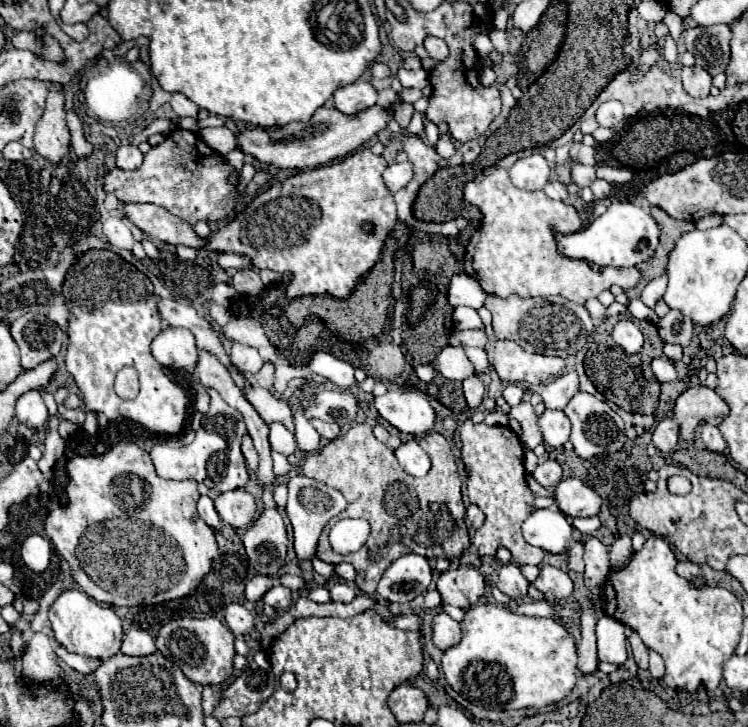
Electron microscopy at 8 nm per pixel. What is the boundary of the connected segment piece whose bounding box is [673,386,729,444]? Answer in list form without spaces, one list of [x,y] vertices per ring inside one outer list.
[[[693,386],[677,398],[673,412],[679,424],[679,436],[687,444],[693,444],[699,422],[721,424],[729,414],[729,406],[719,394],[715,394],[715,390],[707,386]]]

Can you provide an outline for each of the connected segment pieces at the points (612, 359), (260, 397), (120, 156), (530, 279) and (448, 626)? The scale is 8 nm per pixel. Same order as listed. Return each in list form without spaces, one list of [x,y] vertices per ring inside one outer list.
[[[609,318],[603,324],[595,328],[593,342],[589,346],[589,352],[585,354],[585,372],[589,380],[595,384],[595,388],[611,402],[621,406],[627,412],[639,412],[639,414],[655,414],[657,400],[659,400],[659,380],[651,372],[651,360],[663,356],[663,342],[659,340],[657,328],[653,324],[645,326],[645,346],[639,354],[625,354],[613,340],[611,330],[615,326],[615,320]]]
[[[255,386],[245,388],[245,396],[267,424],[271,424],[271,420],[279,420],[281,424],[287,424],[287,428],[293,428],[293,412],[285,400],[277,400],[271,392]]]
[[[125,144],[125,146],[119,146],[115,152],[115,164],[123,170],[135,170],[139,168],[141,162],[143,162],[143,154],[137,146]]]
[[[487,168],[479,178],[467,184],[465,188],[465,200],[477,206],[483,212],[483,224],[481,228],[471,236],[471,242],[467,246],[465,254],[465,272],[475,278],[481,288],[487,294],[495,294],[501,298],[507,298],[511,294],[517,296],[563,296],[577,304],[585,304],[587,298],[599,296],[603,290],[609,290],[613,284],[621,286],[623,290],[633,288],[641,280],[641,272],[637,268],[601,268],[595,270],[583,260],[571,260],[559,254],[555,234],[573,234],[579,232],[581,218],[577,210],[571,204],[551,200],[545,196],[545,192],[525,192],[509,180],[509,172],[505,168]]]
[[[441,612],[433,618],[433,642],[439,650],[447,650],[461,640],[461,628],[459,622],[455,622],[449,614]]]

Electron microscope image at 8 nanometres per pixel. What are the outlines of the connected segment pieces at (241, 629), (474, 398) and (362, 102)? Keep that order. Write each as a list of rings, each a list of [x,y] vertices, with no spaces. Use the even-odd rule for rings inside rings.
[[[231,604],[225,608],[225,622],[237,638],[247,636],[253,630],[253,614],[241,604]]]
[[[469,376],[467,380],[463,380],[463,394],[465,394],[469,408],[479,408],[483,402],[485,386],[477,376]]]
[[[355,80],[353,84],[347,84],[333,94],[335,108],[343,114],[357,114],[361,110],[371,108],[377,102],[377,90],[371,86],[369,80]]]

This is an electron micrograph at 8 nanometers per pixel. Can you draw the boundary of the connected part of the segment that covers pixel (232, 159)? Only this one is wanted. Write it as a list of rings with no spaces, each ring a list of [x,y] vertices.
[[[235,148],[233,152],[229,152],[227,156],[225,156],[225,160],[237,170],[237,174],[241,172],[241,166],[243,166],[243,162],[245,162],[245,154],[243,154],[243,150],[241,148]]]

